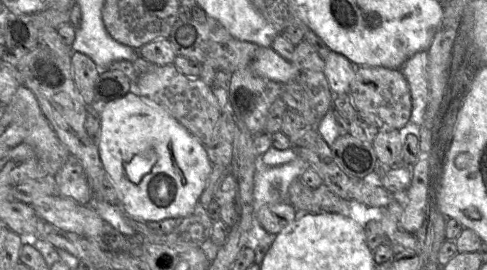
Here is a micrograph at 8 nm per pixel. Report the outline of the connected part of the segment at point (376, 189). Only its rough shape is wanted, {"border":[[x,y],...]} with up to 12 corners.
{"border":[[375,173],[327,186],[345,200],[387,208],[394,196]]}

